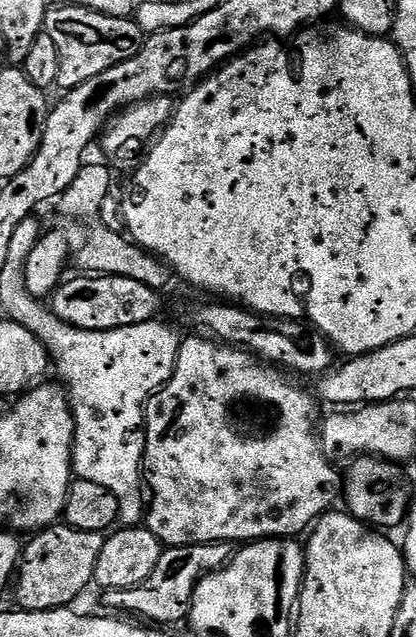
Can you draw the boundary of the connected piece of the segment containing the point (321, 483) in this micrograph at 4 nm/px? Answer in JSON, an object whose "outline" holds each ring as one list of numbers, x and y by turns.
{"outline":[[196,336,197,338,186,337,179,348,179,360,177,367,173,373,173,379,167,383,162,390,159,391,159,396,154,397,153,401,145,408,145,461,143,463,143,474,147,479,147,490,151,495,151,501,147,506,147,529,150,530,155,537,161,541,162,547,172,548,175,546,207,546,211,542,224,542,226,544,248,544,256,542,262,538,279,538,282,540,292,539,294,536,304,535,316,523,317,519,323,514,328,514,334,509,333,501,338,501,339,498,339,474,333,471,334,463,323,453,323,447,320,437,317,433,319,430,319,418,317,422,317,406,319,402,312,393,309,394,301,386,292,386,291,383,285,382,286,375,282,373,278,367,272,364,259,364,257,355,250,354,248,350,243,350,235,346,227,346,223,342,216,341,208,336]]}

